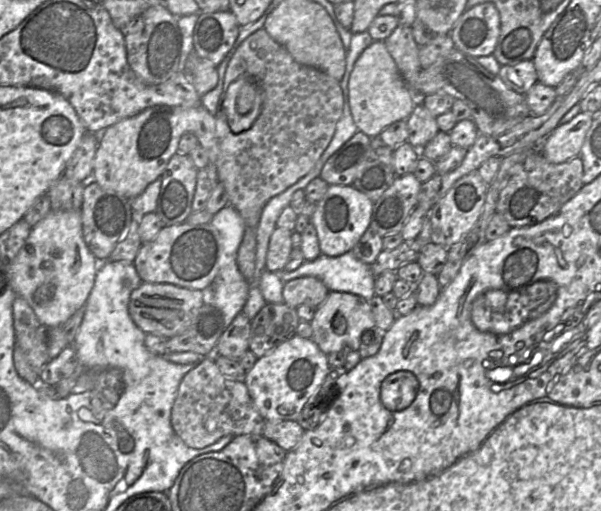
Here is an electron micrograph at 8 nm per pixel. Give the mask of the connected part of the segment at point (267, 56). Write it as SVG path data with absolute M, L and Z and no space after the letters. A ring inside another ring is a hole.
M261 28L249 35L237 47L230 59L223 82L223 90L215 114L216 134L219 139L219 155L216 161L218 180L228 194L229 205L234 207L245 223L245 233L238 248L237 265L247 282L253 277L256 257L256 228L264 205L274 196L282 193L304 177L316 164L331 142L336 125L343 113L343 91L340 81L323 71L302 65L291 54ZM239 77L250 78L259 87L263 105L252 126L240 133L234 133L229 127L223 106L229 85Z

